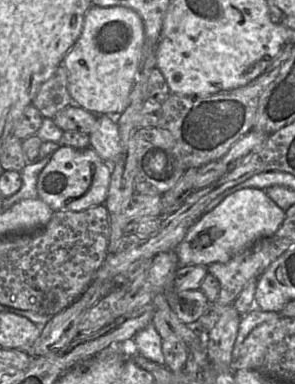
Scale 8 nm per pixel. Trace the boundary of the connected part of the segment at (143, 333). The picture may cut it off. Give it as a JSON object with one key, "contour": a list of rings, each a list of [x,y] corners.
{"contour":[[[153,323],[140,330],[134,339],[121,344],[124,356],[141,354],[146,359],[164,366],[165,360],[161,349],[162,339]]]}

